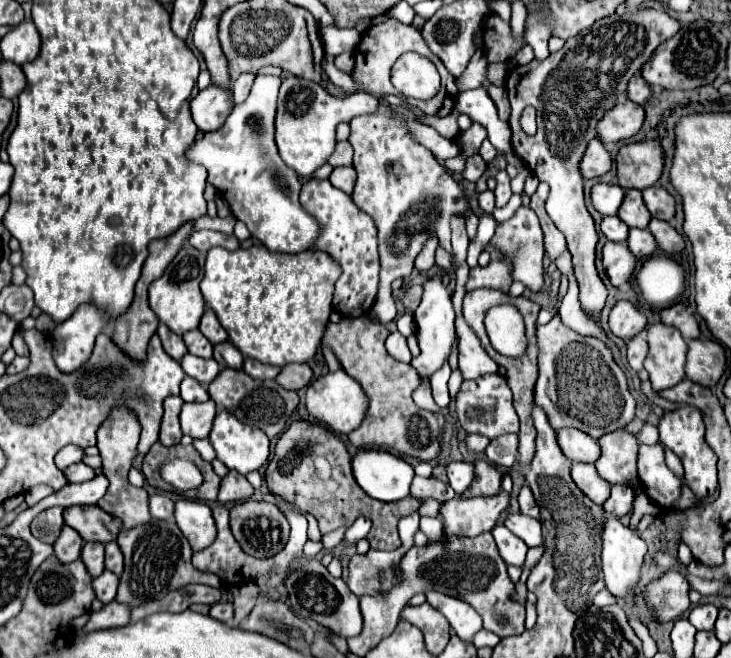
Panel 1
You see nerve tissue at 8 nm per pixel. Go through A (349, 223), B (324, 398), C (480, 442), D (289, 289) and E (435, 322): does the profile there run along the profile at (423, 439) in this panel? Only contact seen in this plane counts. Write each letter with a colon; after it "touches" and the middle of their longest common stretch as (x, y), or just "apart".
A: touches (354, 317)
B: touches (363, 392)
C: apart
D: touches (323, 333)
E: touches (416, 370)

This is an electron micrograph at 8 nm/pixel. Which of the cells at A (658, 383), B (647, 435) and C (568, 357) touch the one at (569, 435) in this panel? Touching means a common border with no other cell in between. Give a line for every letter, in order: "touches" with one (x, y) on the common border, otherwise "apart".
A: apart
B: apart
C: touches (579, 430)

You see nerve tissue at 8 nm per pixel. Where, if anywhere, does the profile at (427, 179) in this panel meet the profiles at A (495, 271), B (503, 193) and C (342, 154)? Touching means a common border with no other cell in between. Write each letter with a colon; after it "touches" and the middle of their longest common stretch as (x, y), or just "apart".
A: apart
B: apart
C: touches (352, 150)

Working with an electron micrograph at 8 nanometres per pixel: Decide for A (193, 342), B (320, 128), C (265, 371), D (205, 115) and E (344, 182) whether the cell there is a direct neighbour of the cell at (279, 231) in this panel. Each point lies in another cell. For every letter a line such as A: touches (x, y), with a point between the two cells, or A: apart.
A: apart
B: touches (276, 144)
C: apart
D: touches (223, 123)
E: apart

